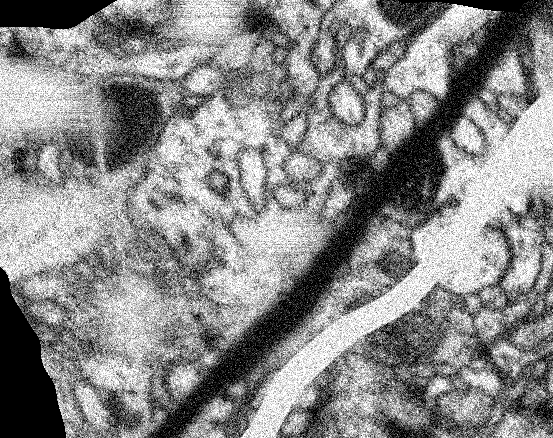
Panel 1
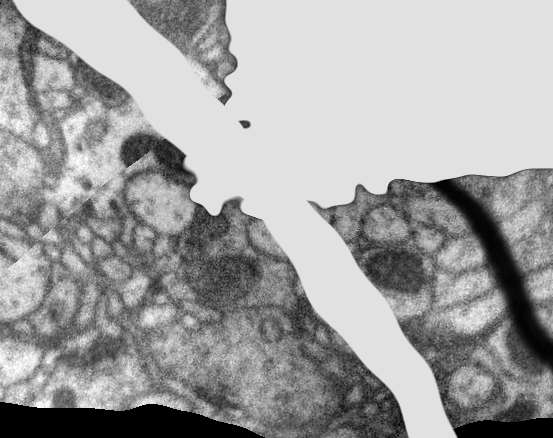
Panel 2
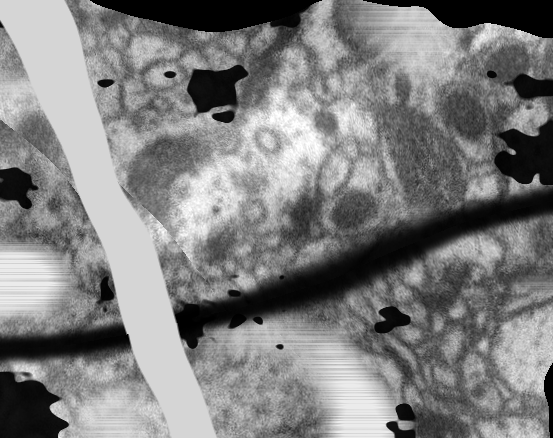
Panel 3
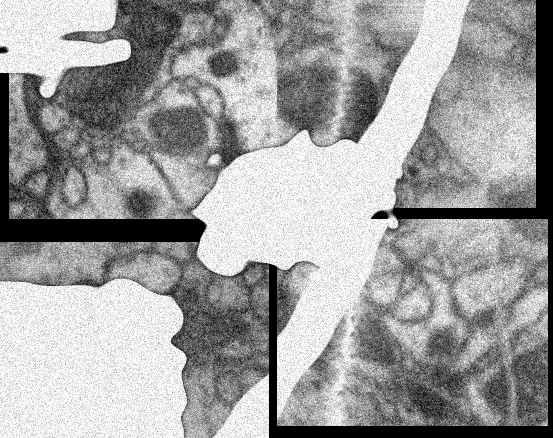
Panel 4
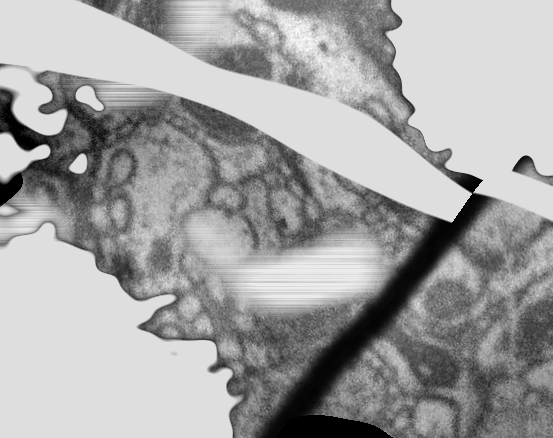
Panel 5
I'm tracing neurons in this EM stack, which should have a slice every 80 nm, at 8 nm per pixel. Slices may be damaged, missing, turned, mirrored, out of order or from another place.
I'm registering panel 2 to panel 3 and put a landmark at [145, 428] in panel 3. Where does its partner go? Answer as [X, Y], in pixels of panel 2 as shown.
[323, 387]

